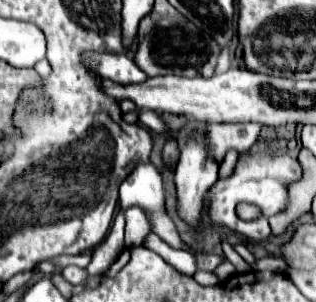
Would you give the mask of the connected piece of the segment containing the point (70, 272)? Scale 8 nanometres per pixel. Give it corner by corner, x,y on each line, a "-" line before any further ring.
67,266
63,270
63,278
71,284
83,284
85,282
83,278
87,278
87,272
85,272
85,268
79,268
79,266

